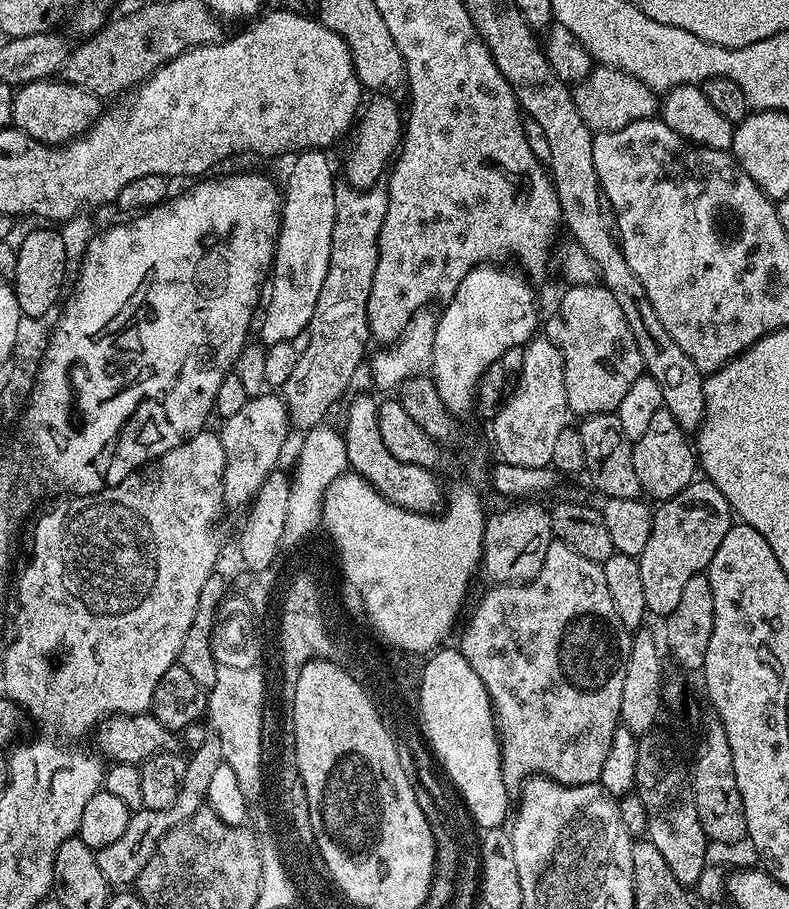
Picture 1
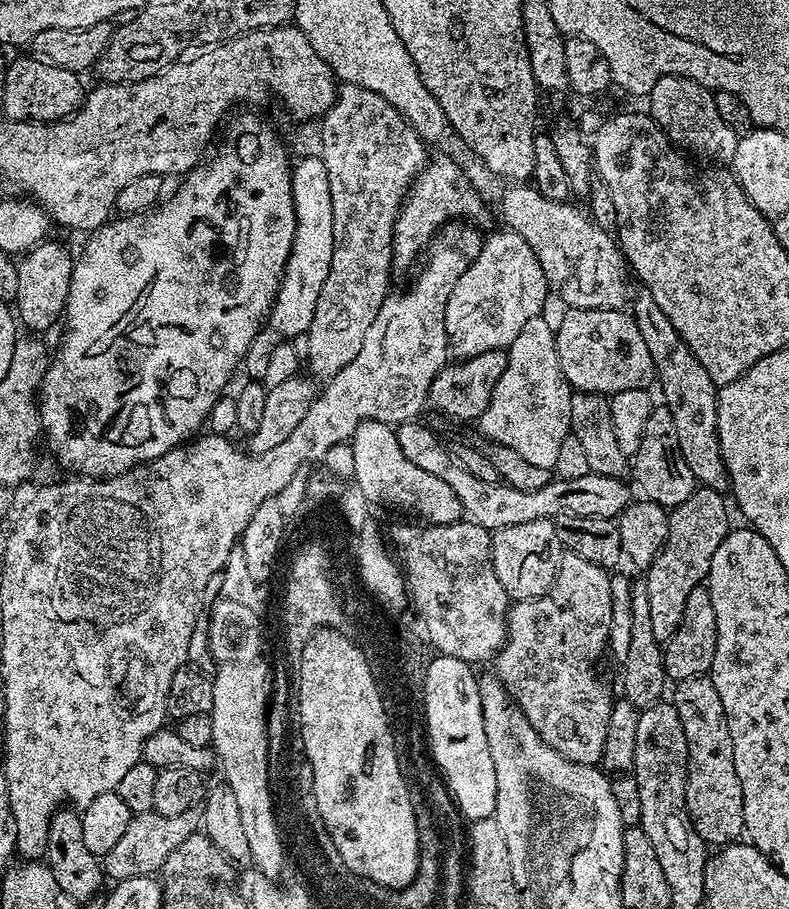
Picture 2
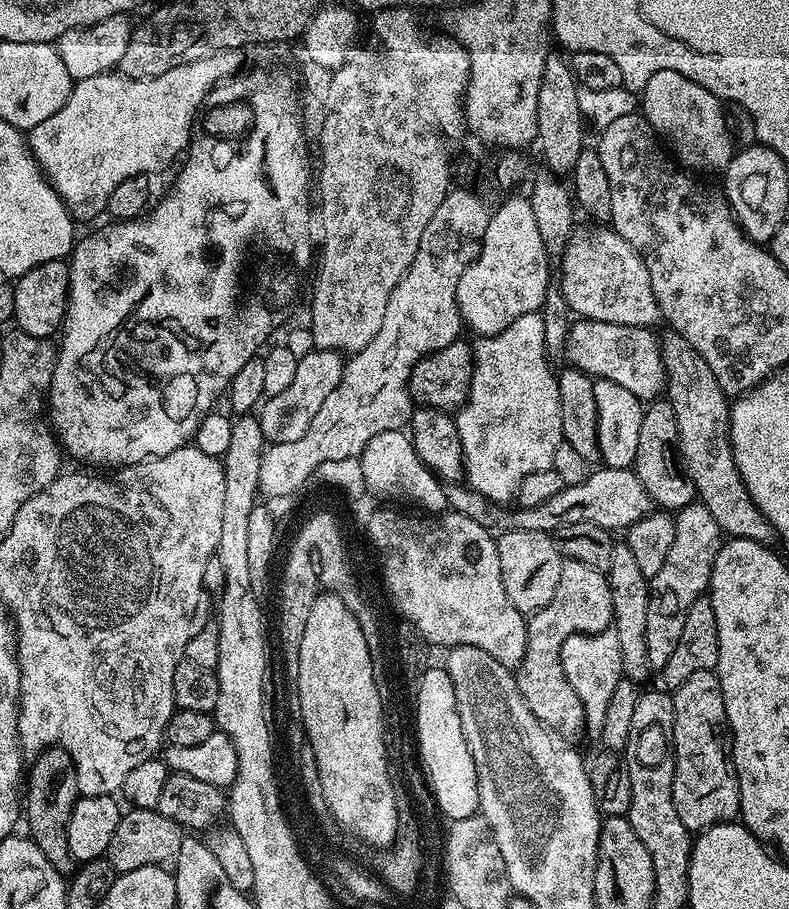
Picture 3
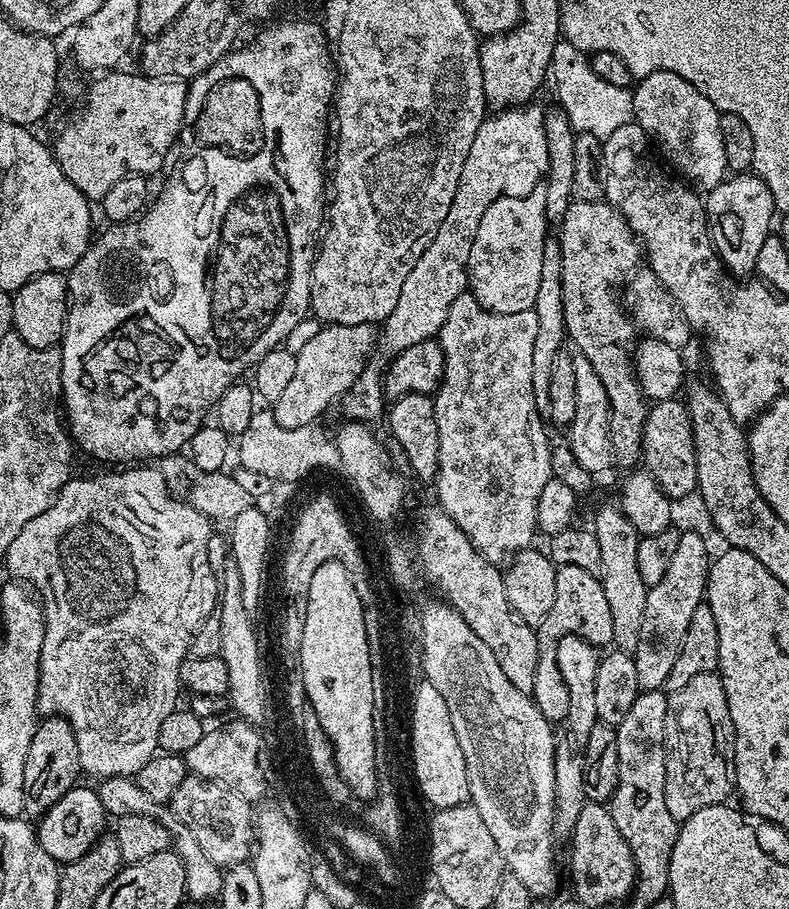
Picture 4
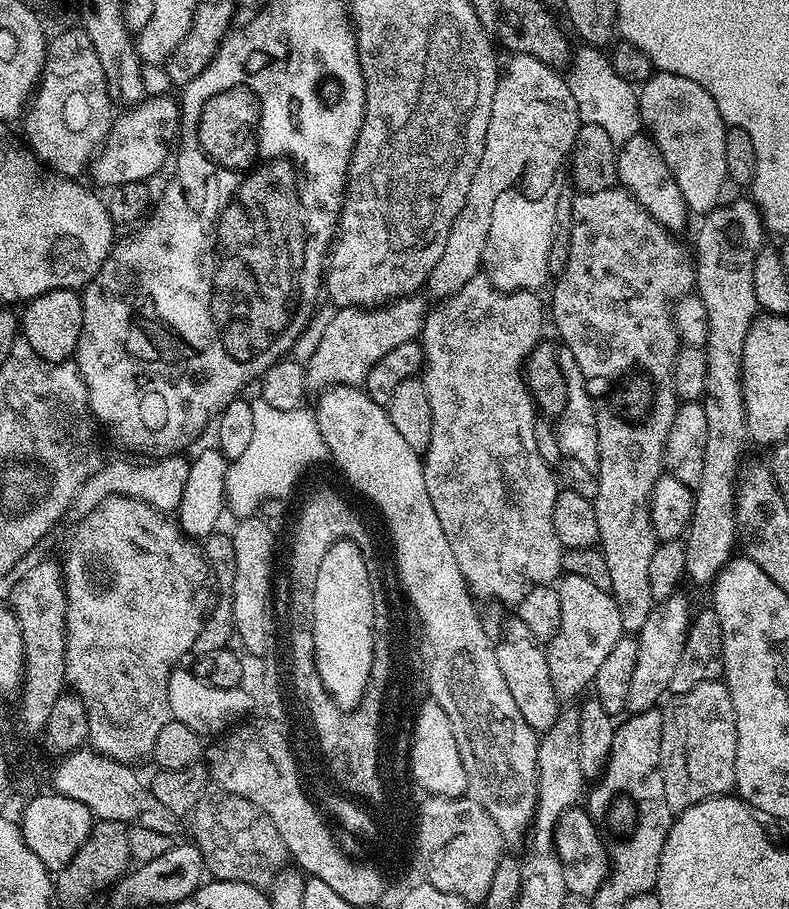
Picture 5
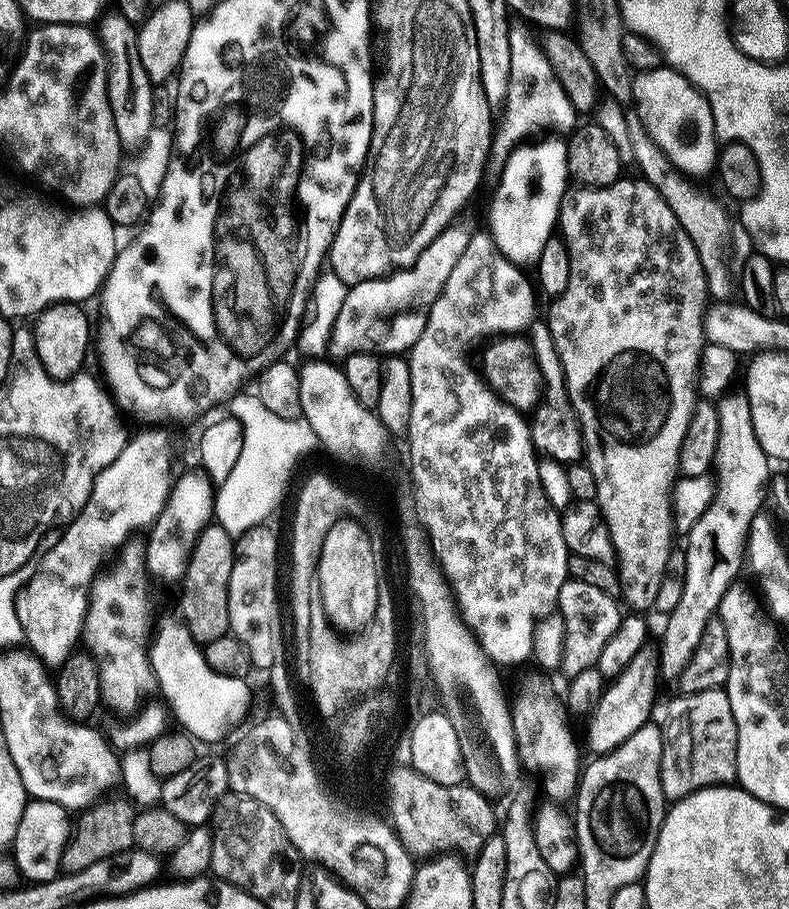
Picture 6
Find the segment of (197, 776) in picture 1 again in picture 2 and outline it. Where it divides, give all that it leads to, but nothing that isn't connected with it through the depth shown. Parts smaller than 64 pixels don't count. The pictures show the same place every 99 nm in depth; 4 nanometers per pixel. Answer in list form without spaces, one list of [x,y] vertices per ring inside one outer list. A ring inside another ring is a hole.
[[[193,806],[182,810],[182,814],[158,814],[157,812],[137,812],[130,826],[122,833],[122,838],[102,858],[105,877],[109,881],[119,882],[126,878],[142,878],[159,873],[166,858],[186,842],[186,838],[197,835],[204,819],[203,807]]]

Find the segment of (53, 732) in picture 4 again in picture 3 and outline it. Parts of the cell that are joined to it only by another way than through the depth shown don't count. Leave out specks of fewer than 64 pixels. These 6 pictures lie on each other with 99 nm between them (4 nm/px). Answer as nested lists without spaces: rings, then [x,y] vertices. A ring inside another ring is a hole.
[[[59,746],[45,748],[31,763],[32,773],[29,776],[27,773],[26,776],[26,824],[28,820],[29,828],[27,831],[38,850],[46,854],[54,870],[62,874],[71,873],[74,861],[66,842],[66,826],[78,799],[76,763],[70,758],[67,750]]]

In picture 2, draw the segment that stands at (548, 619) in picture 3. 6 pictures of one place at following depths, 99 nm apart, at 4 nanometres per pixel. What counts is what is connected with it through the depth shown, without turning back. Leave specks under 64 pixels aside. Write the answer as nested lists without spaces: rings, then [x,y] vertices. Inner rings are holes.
[[[571,554],[561,555],[556,565],[556,577],[548,591],[543,592],[533,600],[517,600],[509,607],[504,644],[494,657],[494,665],[496,664],[494,675],[504,685],[511,703],[522,710],[522,714],[530,722],[530,726],[540,735],[540,739],[545,744],[550,745],[554,750],[558,750],[558,754],[562,754],[567,760],[575,764],[590,764],[593,766],[600,764],[602,746],[606,740],[606,726],[610,720],[610,710],[614,703],[614,695],[612,696],[611,690],[596,677],[596,659],[603,652],[606,652],[609,647],[608,635],[611,632],[611,582],[609,577],[609,573],[605,569],[594,566],[594,562],[586,562],[586,558],[578,558]]]

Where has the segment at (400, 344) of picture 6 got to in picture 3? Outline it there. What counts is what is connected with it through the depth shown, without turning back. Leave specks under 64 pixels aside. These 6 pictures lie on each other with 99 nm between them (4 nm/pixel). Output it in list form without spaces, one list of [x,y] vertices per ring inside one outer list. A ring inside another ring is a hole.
[[[314,350],[297,359],[294,382],[290,382],[290,386],[286,386],[286,390],[282,390],[282,394],[267,397],[258,408],[262,434],[269,445],[294,442],[295,439],[302,438],[302,434],[313,421],[314,414],[321,409],[322,402],[338,386],[338,382],[343,376],[345,361],[345,357],[341,353],[323,350]]]

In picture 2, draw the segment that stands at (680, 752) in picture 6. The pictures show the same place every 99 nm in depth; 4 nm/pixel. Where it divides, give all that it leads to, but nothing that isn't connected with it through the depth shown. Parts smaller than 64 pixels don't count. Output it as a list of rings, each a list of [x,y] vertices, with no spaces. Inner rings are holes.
[[[711,675],[675,681],[673,688],[676,689],[672,696],[670,692],[670,703],[674,710],[678,710],[688,743],[688,773],[682,776],[684,813],[688,815],[688,823],[704,839],[705,845],[723,846],[739,841],[745,835],[742,786],[734,770],[730,730],[722,710],[722,698],[718,698],[718,690],[714,690]]]

